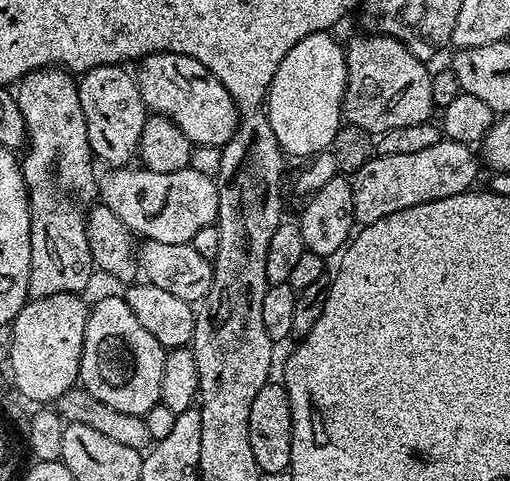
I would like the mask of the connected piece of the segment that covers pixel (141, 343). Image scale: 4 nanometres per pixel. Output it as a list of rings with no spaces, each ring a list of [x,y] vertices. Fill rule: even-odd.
[[[121,294],[106,295],[98,304],[89,308],[84,329],[84,345],[80,361],[80,383],[88,394],[98,398],[112,409],[122,413],[145,417],[148,409],[160,402],[160,381],[164,377],[164,361],[167,348],[140,323],[140,317],[132,311],[128,301]]]

